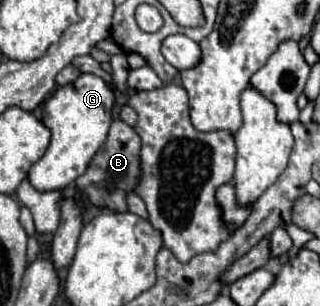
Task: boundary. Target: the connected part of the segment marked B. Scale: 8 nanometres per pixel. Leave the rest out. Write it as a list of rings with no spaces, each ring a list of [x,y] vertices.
[[[115,119],[111,123],[107,141],[95,153],[87,171],[81,177],[83,191],[93,205],[107,207],[111,211],[127,211],[125,195],[135,189],[139,173],[141,173],[141,169],[139,169],[139,149],[141,149],[141,141],[139,141],[139,135],[135,133],[135,129],[129,127],[127,123],[123,123],[121,119]]]

